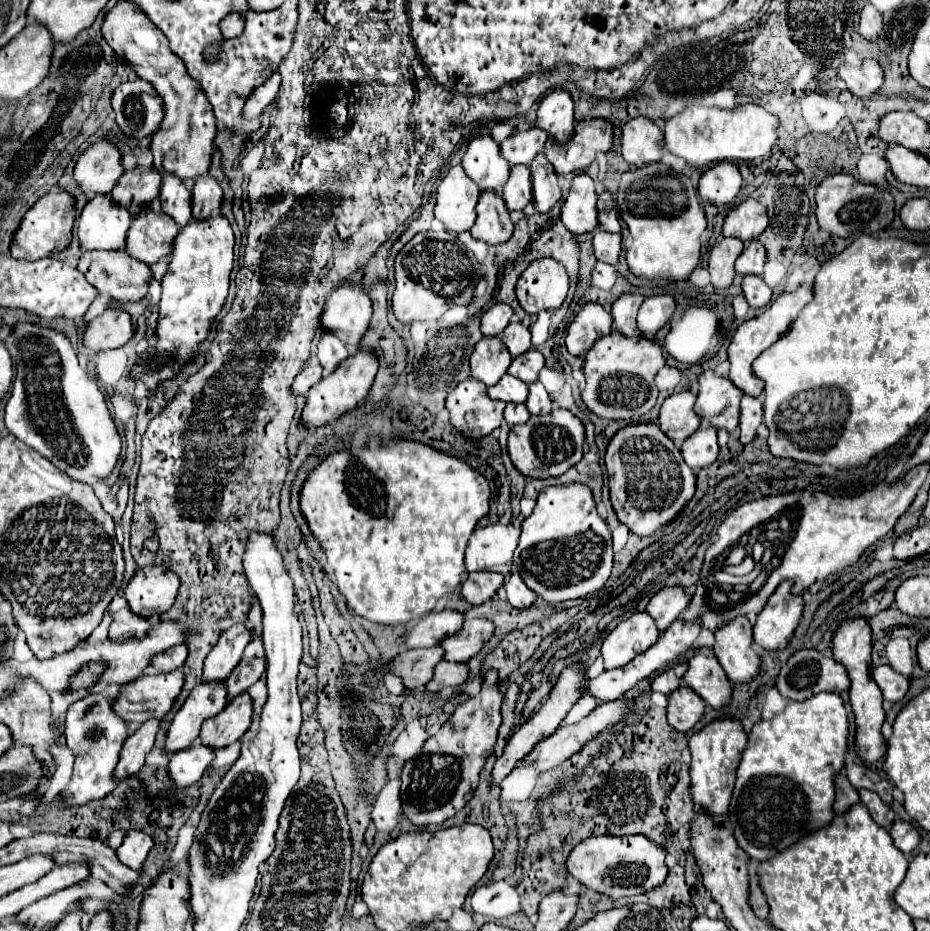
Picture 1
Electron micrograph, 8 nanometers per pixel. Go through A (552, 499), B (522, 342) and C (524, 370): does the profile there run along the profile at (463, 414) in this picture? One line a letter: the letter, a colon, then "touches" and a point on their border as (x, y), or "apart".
A: apart
B: apart
C: apart

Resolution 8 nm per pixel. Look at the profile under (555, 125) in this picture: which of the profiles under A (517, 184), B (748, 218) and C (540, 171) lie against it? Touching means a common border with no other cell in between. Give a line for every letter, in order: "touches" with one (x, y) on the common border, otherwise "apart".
A: apart
B: apart
C: apart

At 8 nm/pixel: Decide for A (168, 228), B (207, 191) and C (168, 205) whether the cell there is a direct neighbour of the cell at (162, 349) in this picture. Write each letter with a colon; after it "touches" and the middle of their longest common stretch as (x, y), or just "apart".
A: touches (172, 241)
B: touches (201, 219)
C: touches (186, 225)

